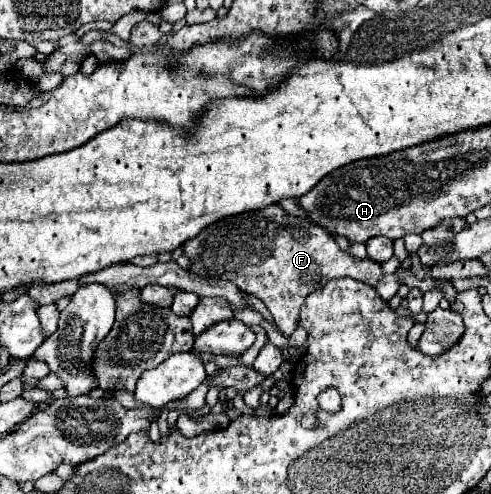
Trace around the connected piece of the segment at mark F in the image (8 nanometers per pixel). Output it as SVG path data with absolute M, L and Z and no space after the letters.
M279 205L231 215L209 225L197 237L183 243L183 255L191 259L193 273L233 281L245 293L261 299L283 335L291 335L297 329L305 297L329 279L353 277L375 285L383 275L379 263L341 251L331 233L313 221L285 213Z

